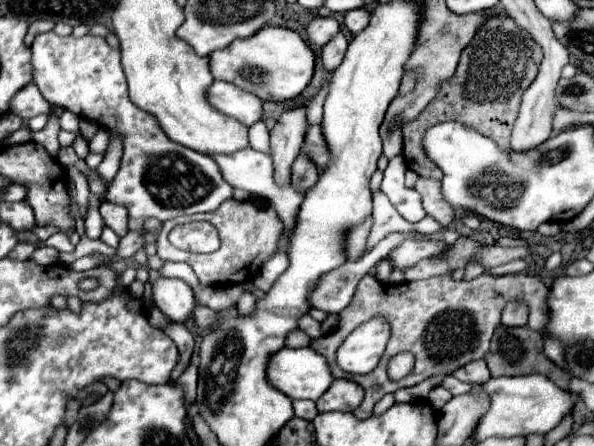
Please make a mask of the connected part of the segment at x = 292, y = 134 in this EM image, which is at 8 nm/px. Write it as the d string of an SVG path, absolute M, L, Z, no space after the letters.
M295 108L277 120L275 128L271 130L271 156L275 166L275 182L279 186L285 186L291 176L291 164L299 156L303 136L305 136L305 108Z

